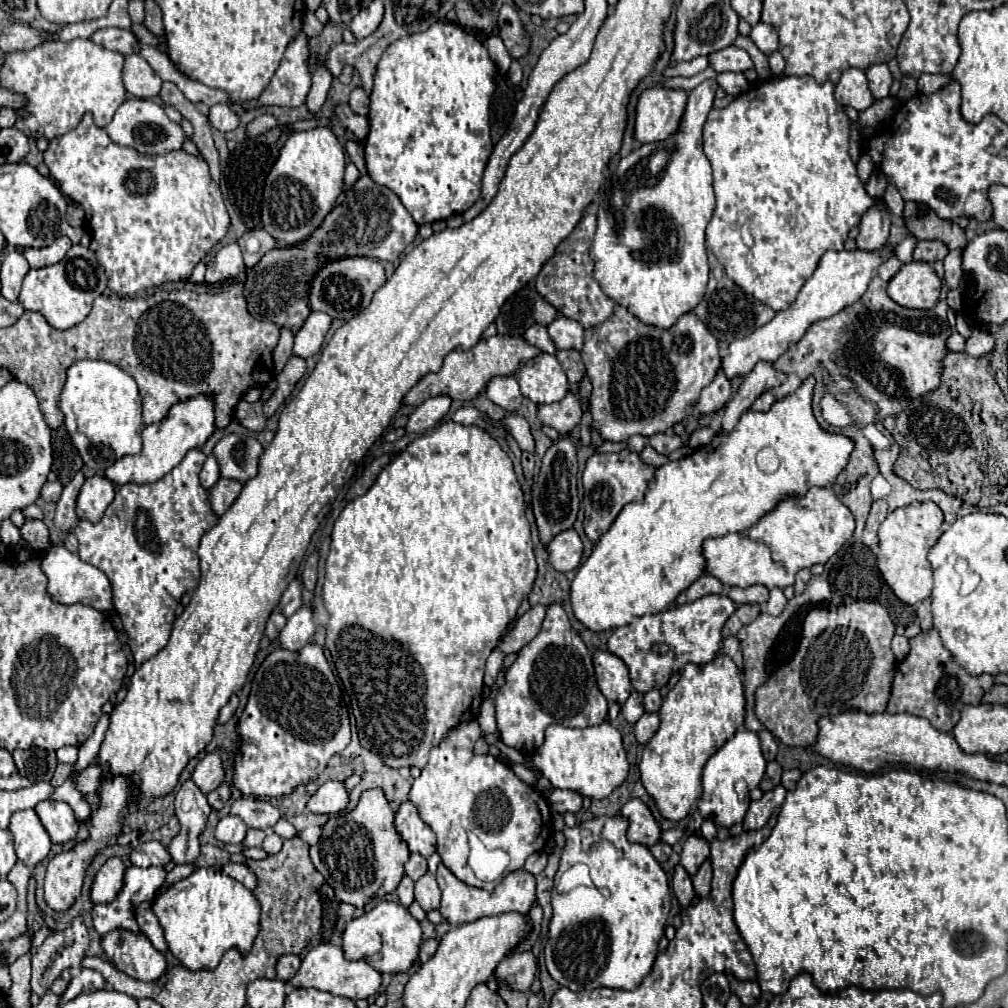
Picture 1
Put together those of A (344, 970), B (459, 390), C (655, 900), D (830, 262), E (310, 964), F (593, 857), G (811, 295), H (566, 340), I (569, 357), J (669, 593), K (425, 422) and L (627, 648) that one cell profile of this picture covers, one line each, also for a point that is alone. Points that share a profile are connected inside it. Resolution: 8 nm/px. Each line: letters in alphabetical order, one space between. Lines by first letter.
A E
B
C F
D G
H
I
J
K
L

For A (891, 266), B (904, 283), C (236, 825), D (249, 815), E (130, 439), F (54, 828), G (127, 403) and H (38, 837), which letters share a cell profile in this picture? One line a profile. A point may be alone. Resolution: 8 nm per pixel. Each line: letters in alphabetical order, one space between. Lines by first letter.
A
B
C
D
E G
F
H

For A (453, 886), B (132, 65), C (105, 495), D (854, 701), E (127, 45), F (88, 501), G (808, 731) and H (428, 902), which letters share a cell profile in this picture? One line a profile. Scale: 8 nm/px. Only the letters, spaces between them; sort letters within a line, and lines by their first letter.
A
B
C F
D G
E
H

